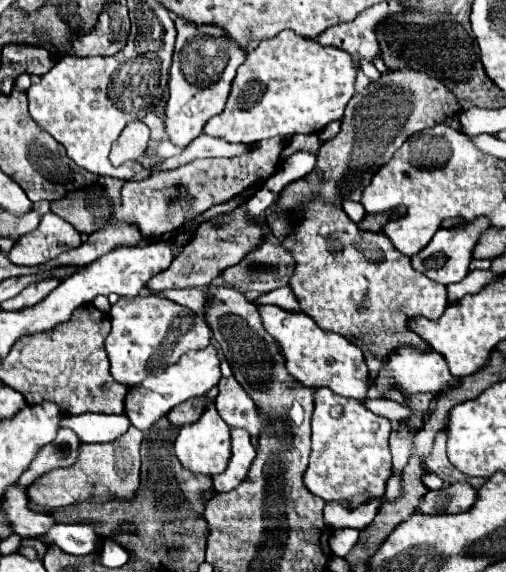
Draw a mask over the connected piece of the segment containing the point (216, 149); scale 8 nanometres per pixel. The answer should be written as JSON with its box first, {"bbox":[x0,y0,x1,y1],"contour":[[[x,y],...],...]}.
{"bbox":[162,134,252,170],"contour":[[[200,134],[184,148],[184,154],[174,156],[174,158],[166,158],[166,162],[162,162],[162,170],[174,170],[180,164],[184,164],[184,160],[192,162],[192,160],[210,158],[210,156],[232,158],[232,156],[244,154],[250,148],[252,148],[250,144],[234,144],[234,142],[226,142],[222,138]]]}

